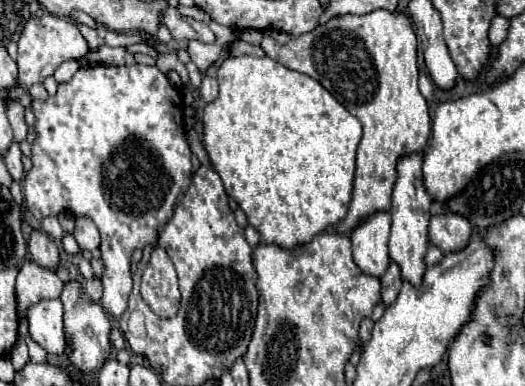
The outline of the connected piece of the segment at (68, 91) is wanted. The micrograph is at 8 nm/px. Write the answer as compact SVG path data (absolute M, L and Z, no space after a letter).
M93 65L81 67L71 81L59 83L57 93L45 101L33 99L35 141L31 145L31 171L25 173L23 195L35 219L71 213L89 217L101 233L101 259L105 265L101 283L101 307L115 319L127 309L131 293L129 263L137 247L157 241L157 231L165 227L177 205L179 193L189 187L191 149L183 131L183 101L179 91L157 67L149 65Z

